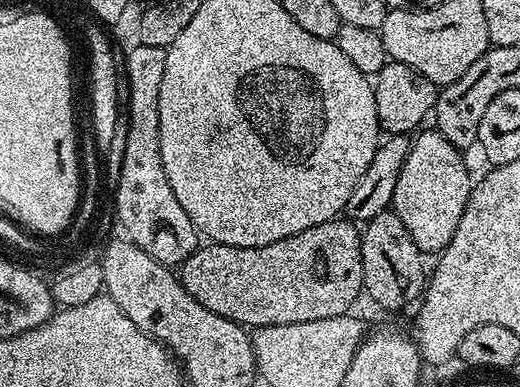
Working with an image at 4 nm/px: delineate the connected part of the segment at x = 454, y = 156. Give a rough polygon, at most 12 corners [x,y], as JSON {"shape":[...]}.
{"shape":[[436,129],[410,139],[392,209],[440,253],[468,205],[463,152]]}

